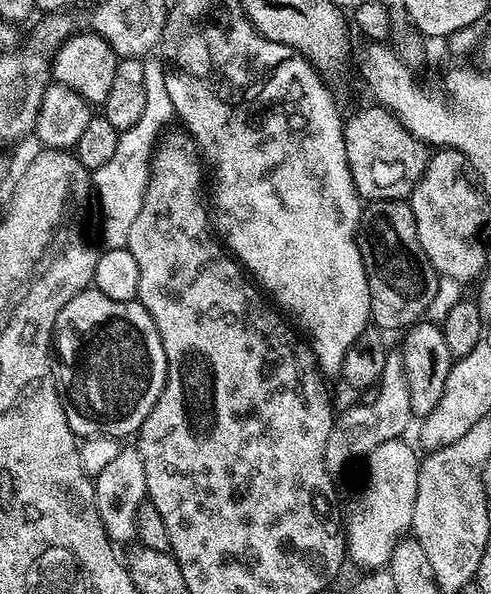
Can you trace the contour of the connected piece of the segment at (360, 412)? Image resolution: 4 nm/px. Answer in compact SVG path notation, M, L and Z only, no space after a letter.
M387 352L384 359L384 371L376 386L378 394L374 401L366 401L362 405L354 405L351 409L339 412L334 419L334 426L326 444L326 467L334 471L337 465L345 463L349 457L354 457L358 449L369 451L375 449L381 441L397 441L415 420L412 411L412 395L409 394L408 375L404 369L404 359L401 352Z

